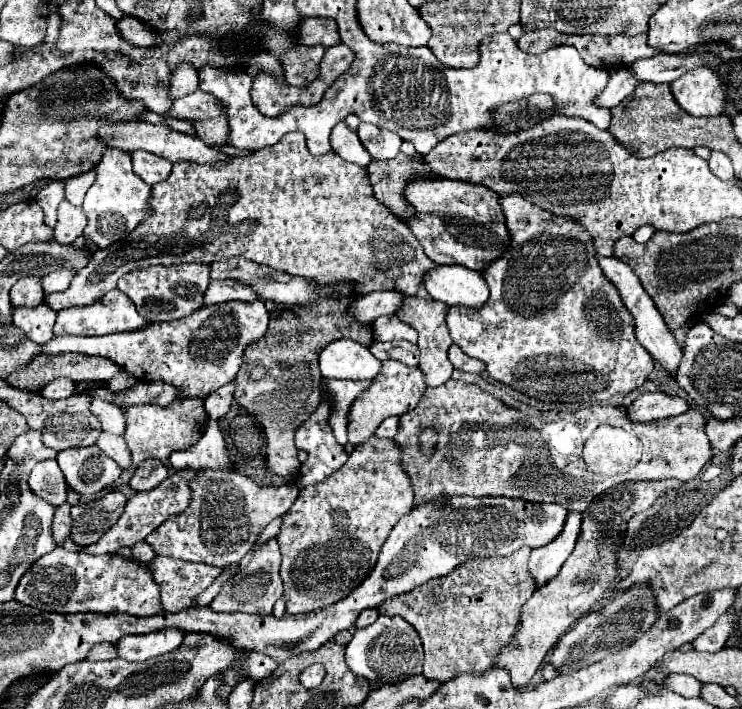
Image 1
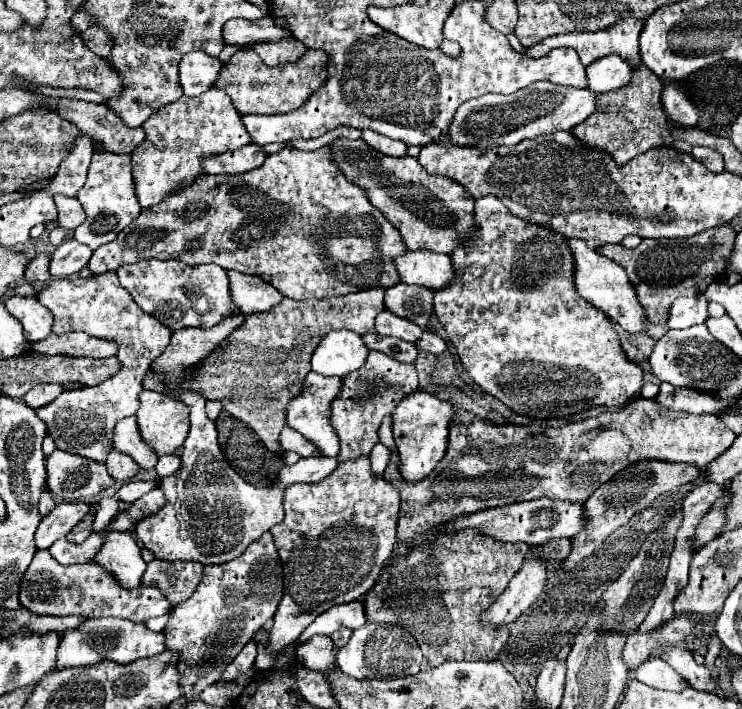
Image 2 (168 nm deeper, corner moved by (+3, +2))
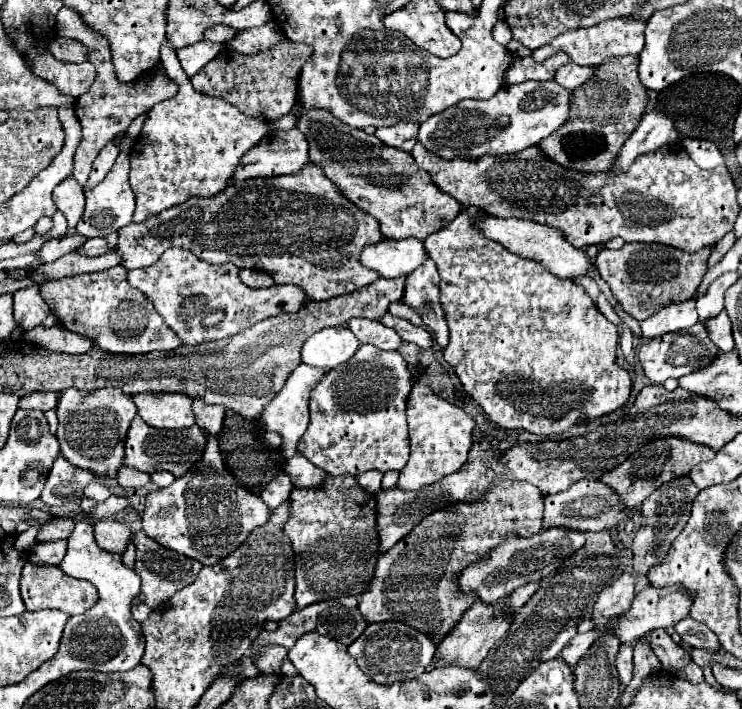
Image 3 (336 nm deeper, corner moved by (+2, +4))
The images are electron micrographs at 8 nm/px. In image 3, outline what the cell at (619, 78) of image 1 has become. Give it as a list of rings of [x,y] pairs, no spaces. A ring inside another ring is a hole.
[[[527,81],[503,87],[487,101],[463,99],[455,107],[421,123],[417,141],[441,159],[479,159],[483,155],[519,153],[559,129],[569,115],[571,91],[555,81]]]

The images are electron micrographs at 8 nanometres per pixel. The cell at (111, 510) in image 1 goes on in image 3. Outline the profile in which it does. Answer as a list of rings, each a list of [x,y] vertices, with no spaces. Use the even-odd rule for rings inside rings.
[[[57,519],[55,523],[49,523],[49,525],[43,525],[37,533],[37,543],[47,543],[47,541],[59,541],[59,539],[67,539],[69,533],[73,531],[73,525],[75,521],[71,519]]]

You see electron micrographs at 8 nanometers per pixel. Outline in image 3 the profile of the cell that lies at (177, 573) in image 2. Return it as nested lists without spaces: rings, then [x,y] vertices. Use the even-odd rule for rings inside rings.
[[[143,531],[135,533],[133,543],[135,543],[135,549],[137,549],[135,573],[141,577],[141,593],[139,595],[143,595],[143,603],[147,607],[151,607],[151,609],[167,603],[177,591],[181,591],[183,587],[191,585],[195,581],[199,569],[203,567],[195,559],[189,559],[189,557],[185,557],[181,553],[175,553],[171,549],[165,549],[159,543],[155,543],[155,539],[147,537]]]

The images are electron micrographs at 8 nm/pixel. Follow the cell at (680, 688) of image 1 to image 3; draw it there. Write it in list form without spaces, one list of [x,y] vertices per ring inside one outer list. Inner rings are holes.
[[[633,645],[619,647],[619,655],[615,657],[615,667],[619,671],[619,683],[627,685],[633,677]]]

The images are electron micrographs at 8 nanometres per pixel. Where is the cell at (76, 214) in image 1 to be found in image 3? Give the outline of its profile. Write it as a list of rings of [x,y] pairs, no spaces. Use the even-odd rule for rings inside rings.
[[[67,177],[63,183],[59,183],[53,191],[53,199],[59,211],[65,213],[69,227],[75,227],[83,215],[83,207],[85,207],[85,195],[83,195],[83,187],[79,187],[79,183],[75,183],[75,177]]]

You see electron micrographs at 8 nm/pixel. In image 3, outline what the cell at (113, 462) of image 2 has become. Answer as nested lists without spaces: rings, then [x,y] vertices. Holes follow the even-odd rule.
[[[121,467],[119,469],[119,475],[117,475],[117,481],[123,489],[139,489],[143,485],[149,483],[149,475],[143,473],[143,471],[135,471],[131,467]]]

